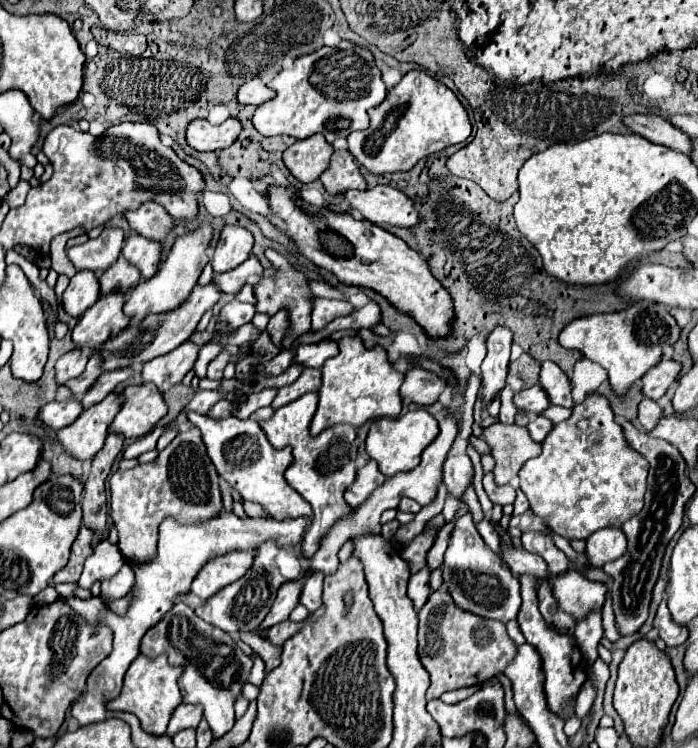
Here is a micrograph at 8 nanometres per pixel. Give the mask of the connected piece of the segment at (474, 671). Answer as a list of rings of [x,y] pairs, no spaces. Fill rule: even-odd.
[[[437,589],[429,595],[427,603],[419,611],[419,659],[431,677],[427,699],[437,699],[445,691],[453,691],[467,685],[483,683],[493,675],[505,673],[515,659],[515,643],[507,637],[505,623],[475,617],[451,601],[447,589]]]

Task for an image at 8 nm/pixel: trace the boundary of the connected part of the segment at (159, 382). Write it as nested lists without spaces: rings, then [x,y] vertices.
[[[187,341],[179,349],[175,349],[175,353],[167,353],[167,357],[155,357],[155,361],[147,361],[141,371],[143,383],[153,383],[159,391],[163,391],[163,385],[173,387],[181,383],[185,373],[193,367],[197,351],[199,347]]]

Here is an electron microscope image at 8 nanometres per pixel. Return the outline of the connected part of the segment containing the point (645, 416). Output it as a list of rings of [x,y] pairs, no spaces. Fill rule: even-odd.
[[[643,399],[639,403],[639,423],[643,425],[645,431],[651,431],[655,429],[655,423],[659,423],[659,417],[663,415],[661,407],[657,405],[657,401],[651,401],[651,399]]]

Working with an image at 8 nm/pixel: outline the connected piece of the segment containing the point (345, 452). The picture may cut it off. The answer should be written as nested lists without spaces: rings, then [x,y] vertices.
[[[307,393],[299,399],[295,399],[293,403],[277,409],[271,421],[259,423],[273,447],[277,447],[277,449],[281,449],[285,445],[293,447],[293,463],[287,467],[285,479],[295,491],[299,491],[303,495],[303,499],[309,501],[309,505],[313,509],[313,519],[311,519],[309,531],[305,533],[305,537],[301,541],[301,555],[307,559],[311,559],[317,553],[327,531],[339,519],[343,519],[355,511],[353,507],[347,505],[347,501],[343,501],[343,493],[347,491],[347,487],[353,485],[355,473],[357,473],[357,469],[355,469],[355,457],[357,457],[355,427],[333,425],[331,429],[323,431],[321,435],[311,437],[307,433],[307,427],[315,415],[317,403],[319,403],[317,393]]]

